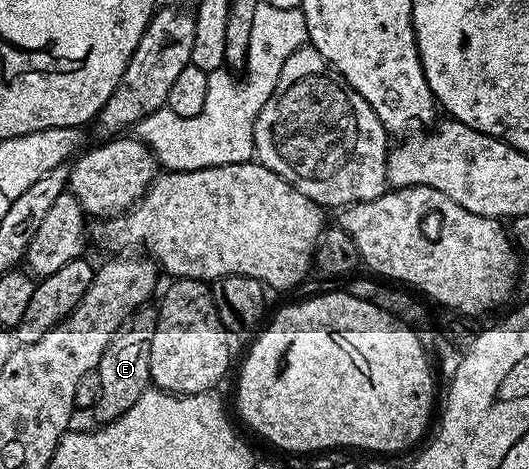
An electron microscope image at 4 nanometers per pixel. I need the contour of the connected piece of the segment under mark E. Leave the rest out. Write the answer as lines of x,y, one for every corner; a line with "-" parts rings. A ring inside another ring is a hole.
145,305
132,316
130,322
121,327
110,341
106,353
102,353
102,361
97,367
99,373
99,396
91,408
90,415
94,423
104,426
117,420
126,410
149,390
150,379
150,341
154,341
157,308

